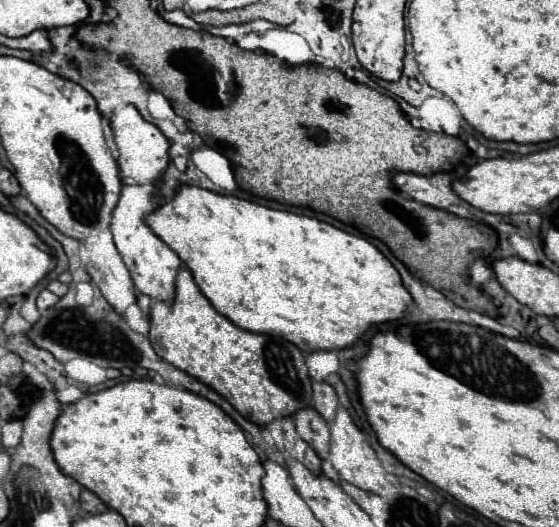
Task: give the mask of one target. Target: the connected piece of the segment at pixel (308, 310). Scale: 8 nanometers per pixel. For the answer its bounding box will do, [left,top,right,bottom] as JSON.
[144,185,412,353]

